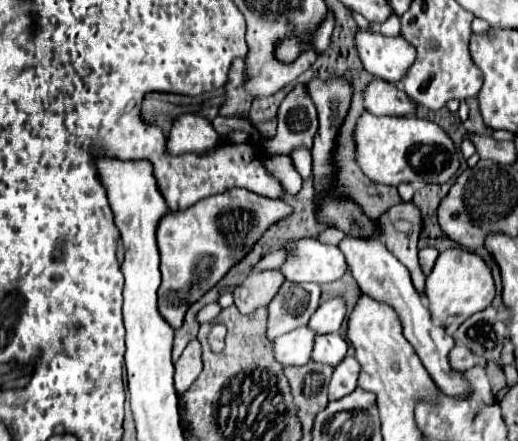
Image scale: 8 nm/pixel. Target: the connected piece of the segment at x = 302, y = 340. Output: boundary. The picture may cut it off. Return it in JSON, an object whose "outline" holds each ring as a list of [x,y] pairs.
{"outline":[[[306,326],[296,328],[272,342],[274,346],[274,358],[282,366],[304,366],[310,360],[312,352],[312,340],[314,332]]]}

